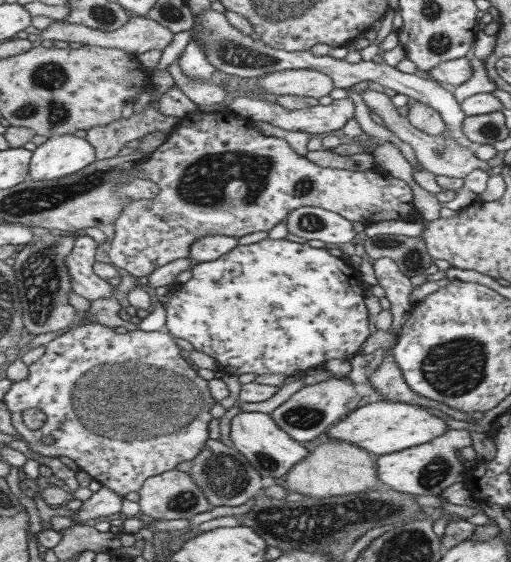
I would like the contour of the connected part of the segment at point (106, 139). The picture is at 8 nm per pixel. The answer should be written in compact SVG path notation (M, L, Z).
M147 106L143 111L133 113L129 119L121 117L109 125L86 130L85 139L95 148L97 160L103 160L121 151L125 143L135 141L148 133L164 131L169 135L181 120L174 116L165 116L159 110Z

